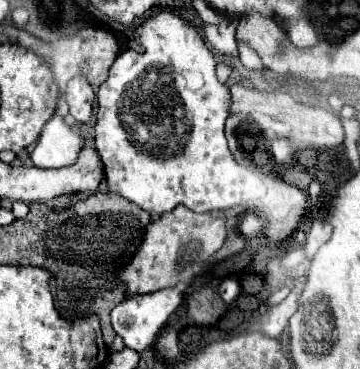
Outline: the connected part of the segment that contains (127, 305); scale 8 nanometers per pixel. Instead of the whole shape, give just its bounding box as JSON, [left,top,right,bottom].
[111,287,183,353]

